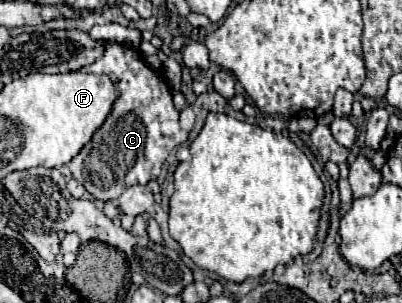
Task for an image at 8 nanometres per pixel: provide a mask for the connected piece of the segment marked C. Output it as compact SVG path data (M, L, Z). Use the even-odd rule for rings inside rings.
M98 40L98 44L104 48L100 60L80 68L80 72L92 72L92 74L106 74L116 92L118 92L118 98L116 98L116 104L112 106L112 112L108 114L108 118L104 120L104 124L94 132L92 140L70 160L70 170L72 170L72 176L96 198L96 200L106 200L106 198L116 198L124 188L126 188L126 172L130 172L136 164L144 164L144 174L146 174L146 180L142 182L148 182L148 180L154 180L158 178L158 174L162 172L162 164L166 162L168 154L172 152L172 148L180 146L182 142L186 142L188 138L188 132L180 128L178 124L178 110L174 108L172 104L172 92L166 84L166 80L162 80L162 76L158 72L154 72L142 58L142 54L136 50L136 48L130 48L130 46L122 46L114 40Z

